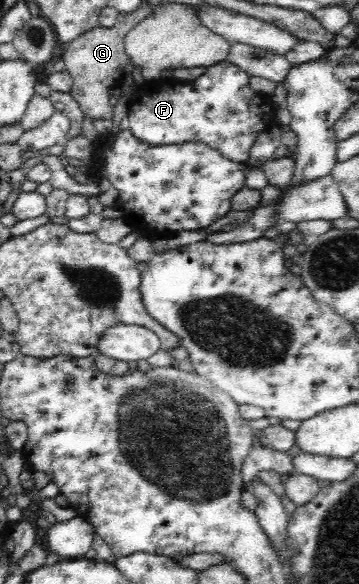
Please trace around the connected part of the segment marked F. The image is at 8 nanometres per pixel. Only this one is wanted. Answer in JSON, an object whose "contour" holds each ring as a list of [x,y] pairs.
{"contour":[[[226,59],[207,67],[194,80],[140,86],[129,101],[129,129],[151,146],[200,142],[236,163],[246,162],[256,138],[270,129],[268,121],[275,110],[269,98],[252,90],[250,77]]]}

